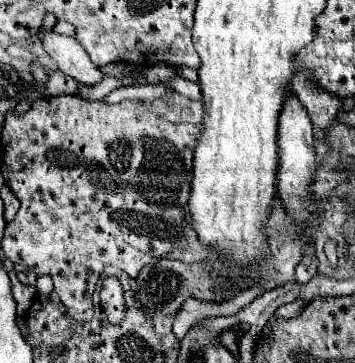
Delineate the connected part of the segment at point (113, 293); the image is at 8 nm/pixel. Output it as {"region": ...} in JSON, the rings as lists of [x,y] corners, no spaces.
{"region":[[[109,277],[103,281],[103,289],[99,293],[103,311],[107,313],[111,323],[119,323],[125,317],[125,301],[123,301],[123,289],[117,279]]]}

